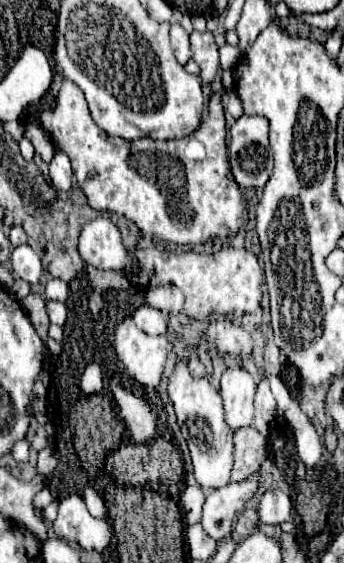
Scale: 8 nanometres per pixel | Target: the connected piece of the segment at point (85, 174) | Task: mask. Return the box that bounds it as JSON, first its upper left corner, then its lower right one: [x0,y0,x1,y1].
[40,80,244,244]

